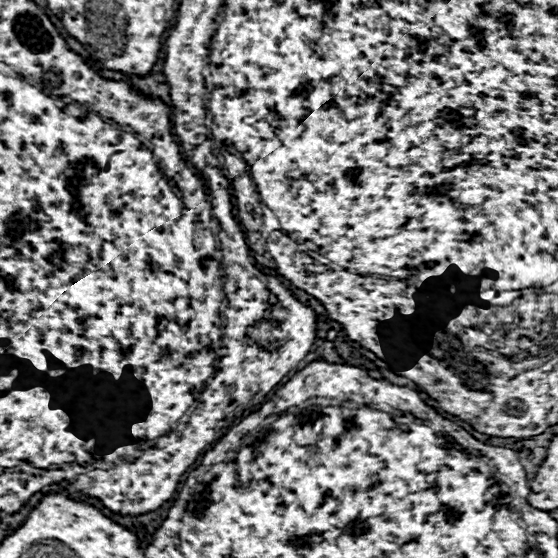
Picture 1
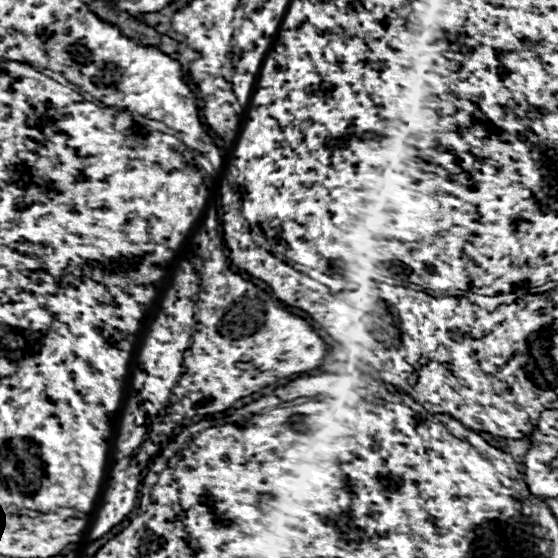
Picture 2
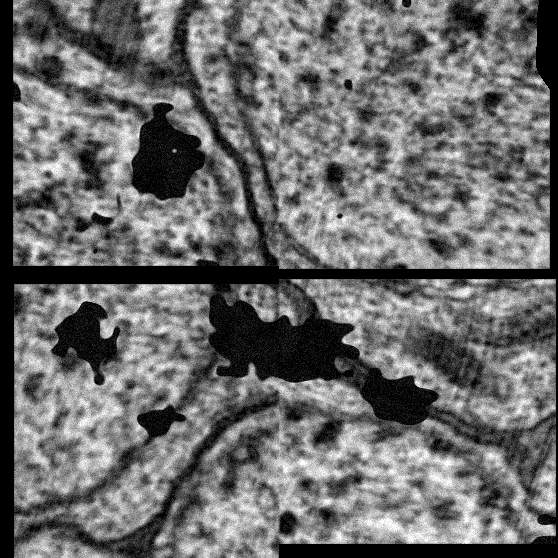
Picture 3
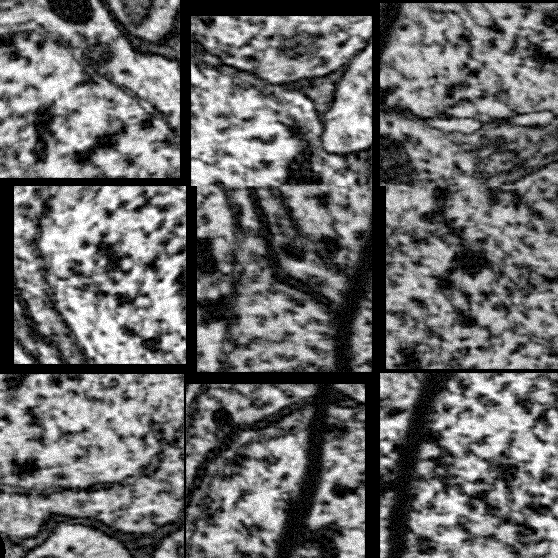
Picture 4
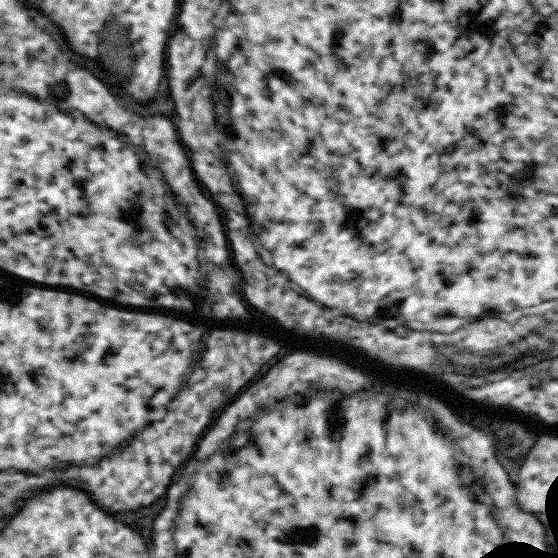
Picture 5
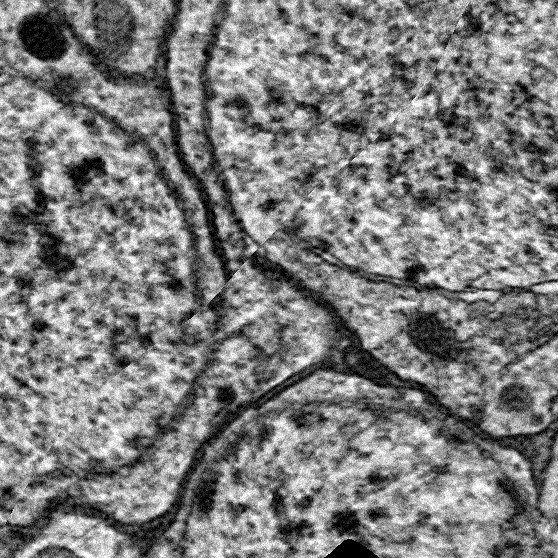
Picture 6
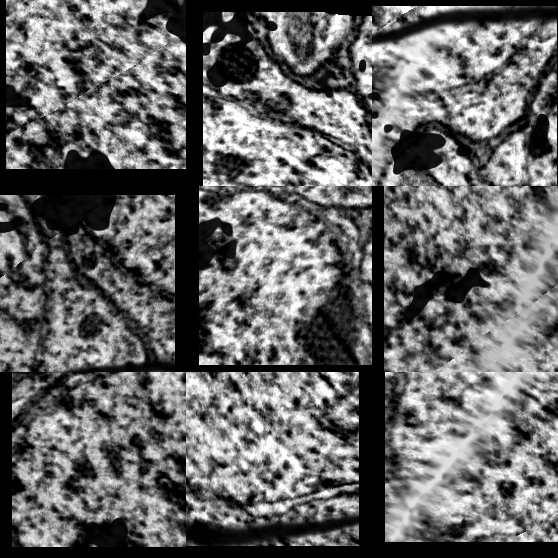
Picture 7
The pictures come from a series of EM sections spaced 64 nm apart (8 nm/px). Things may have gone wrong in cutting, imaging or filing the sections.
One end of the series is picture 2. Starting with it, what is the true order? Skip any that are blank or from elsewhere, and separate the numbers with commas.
2, 7, 4, 6, 1, 3, 5

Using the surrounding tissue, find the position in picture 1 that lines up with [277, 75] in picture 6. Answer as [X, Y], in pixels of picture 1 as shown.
[271, 62]

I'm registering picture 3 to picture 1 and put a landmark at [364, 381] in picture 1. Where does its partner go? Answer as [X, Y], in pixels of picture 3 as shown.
[353, 392]

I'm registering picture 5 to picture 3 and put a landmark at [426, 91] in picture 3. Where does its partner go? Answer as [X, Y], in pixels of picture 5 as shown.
[437, 105]

